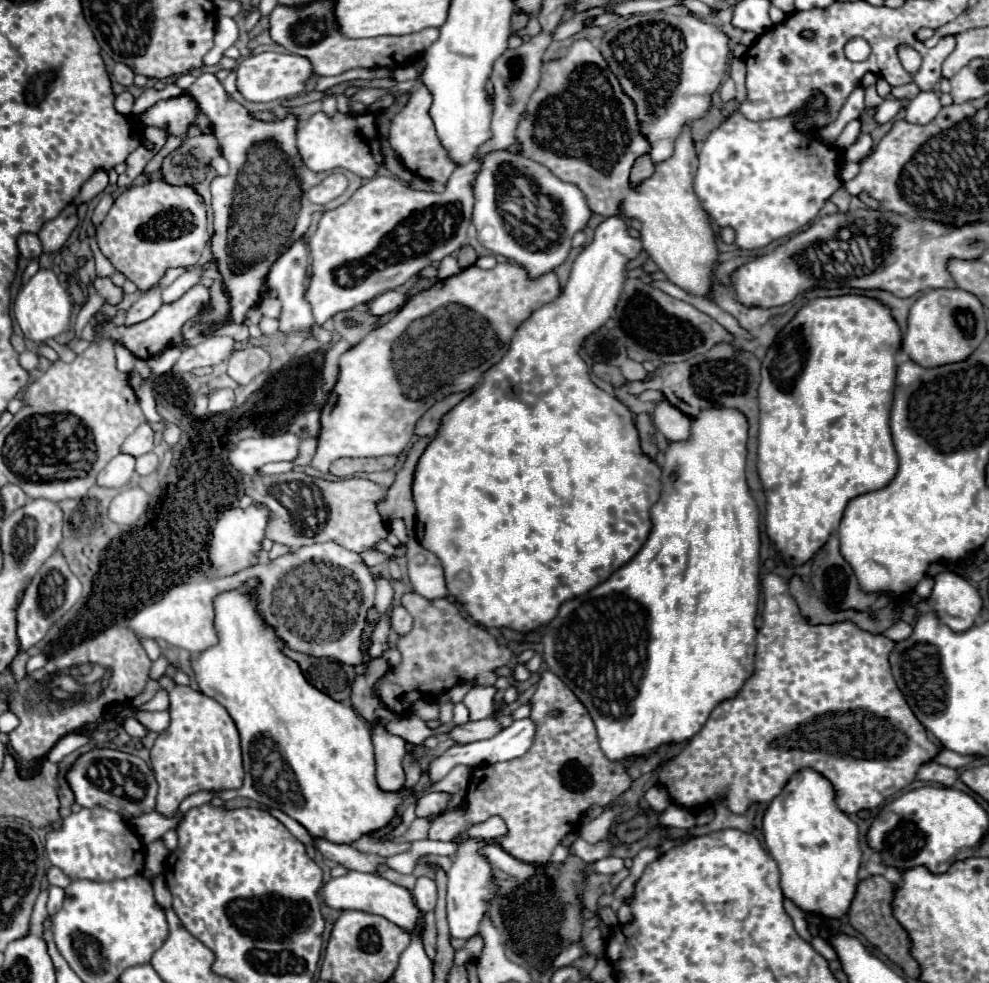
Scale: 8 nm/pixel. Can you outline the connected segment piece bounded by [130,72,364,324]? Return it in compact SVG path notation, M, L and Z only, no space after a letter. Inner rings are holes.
M204 72L190 88L180 88L176 84L168 84L162 92L154 88L146 88L142 96L134 102L132 108L132 118L140 124L140 114L152 108L160 100L168 98L178 98L178 96L190 96L196 100L198 112L208 116L212 122L214 136L218 138L222 146L222 156L230 164L228 176L218 176L212 180L212 208L214 208L214 236L212 236L212 254L216 258L218 270L222 274L224 284L228 286L228 292L232 296L230 306L232 306L232 322L240 324L244 320L244 314L260 302L260 286L262 278L266 276L270 264L286 252L292 242L302 238L310 226L312 214L314 212L324 212L330 208L340 206L362 186L362 178L356 176L354 172L344 172L350 186L348 190L332 200L330 204L312 204L306 194L310 188L318 186L328 172L312 172L306 168L302 162L302 156L298 154L296 146L296 130L298 130L298 116L288 114L282 120L276 122L262 122L256 120L240 102L232 100L220 80L214 74ZM278 200L284 202L288 208L288 202L300 200L298 212L294 212L294 218L288 220L286 216L282 218L276 214L276 204Z

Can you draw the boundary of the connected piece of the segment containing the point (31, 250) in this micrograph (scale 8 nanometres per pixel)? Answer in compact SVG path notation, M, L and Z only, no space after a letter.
M22 234L18 238L18 250L24 258L28 260L36 260L40 258L42 254L42 244L40 244L40 238L36 234Z

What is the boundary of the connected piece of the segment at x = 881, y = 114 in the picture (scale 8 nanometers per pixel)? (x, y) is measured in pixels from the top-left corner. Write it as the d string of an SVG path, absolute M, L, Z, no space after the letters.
M888 98L888 100L884 100L880 106L878 106L878 112L876 112L876 120L880 122L880 124L886 124L888 120L892 120L896 114L898 114L898 110L902 110L902 108L906 108L908 106L908 98Z

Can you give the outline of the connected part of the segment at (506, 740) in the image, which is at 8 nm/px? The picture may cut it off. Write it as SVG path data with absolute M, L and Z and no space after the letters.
M524 718L524 720L512 722L512 726L500 730L494 738L480 740L480 742L470 742L470 744L464 744L464 746L452 746L452 748L448 748L442 756L434 758L428 764L426 774L428 774L430 782L438 782L438 780L442 780L458 764L466 764L470 768L476 768L480 764L496 764L500 760L512 760L512 758L522 756L532 746L532 740L534 740L534 722L530 718Z

